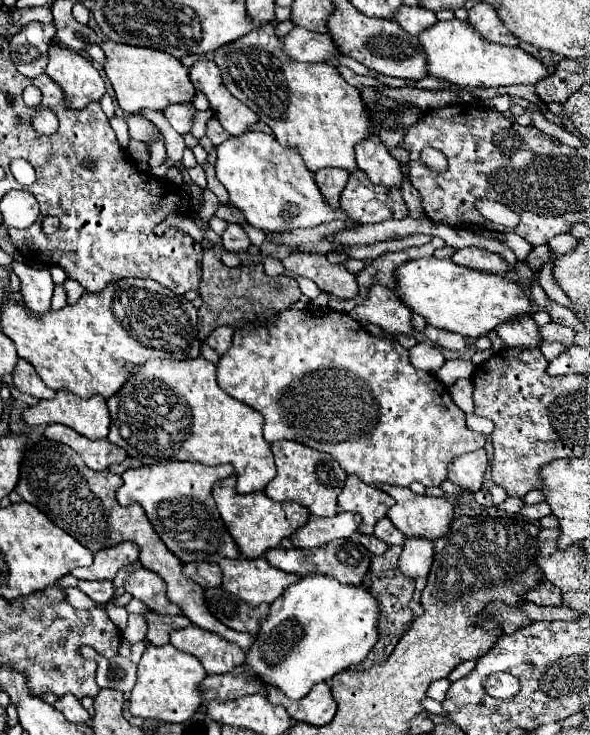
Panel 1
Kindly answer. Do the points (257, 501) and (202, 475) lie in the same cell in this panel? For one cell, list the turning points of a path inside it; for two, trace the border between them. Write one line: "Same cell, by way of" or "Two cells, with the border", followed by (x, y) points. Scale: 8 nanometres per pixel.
Two cells, with the border (235, 475), (217, 481), (213, 485), (212, 496), (216, 501), (218, 512), (226, 528), (228, 528), (228, 532), (234, 537), (242, 553), (242, 557)

